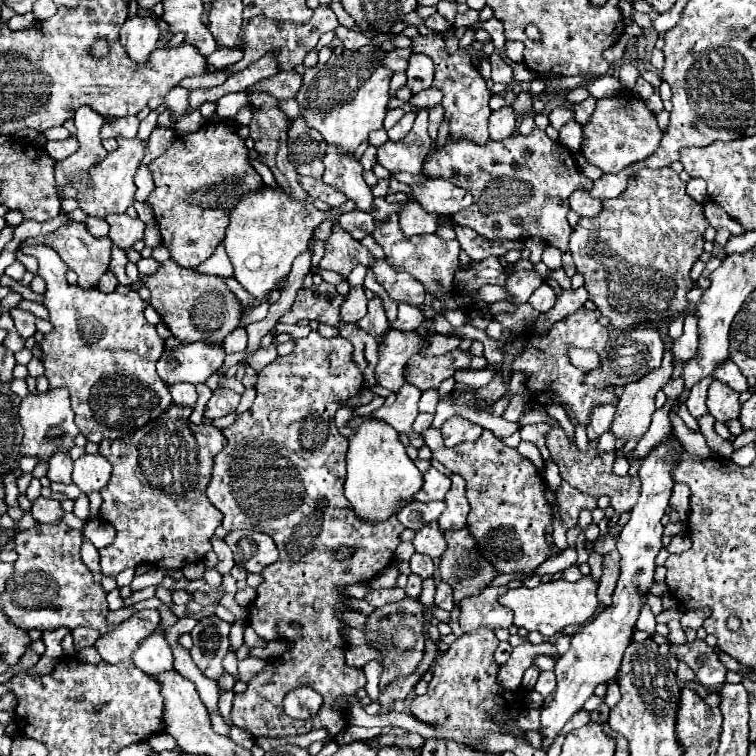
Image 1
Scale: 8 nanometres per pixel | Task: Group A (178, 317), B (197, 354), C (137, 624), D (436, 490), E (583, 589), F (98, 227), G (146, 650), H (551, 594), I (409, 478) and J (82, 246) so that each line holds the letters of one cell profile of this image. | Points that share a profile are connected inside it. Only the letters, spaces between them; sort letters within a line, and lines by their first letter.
A
B
C
D
E H
F
G
I
J

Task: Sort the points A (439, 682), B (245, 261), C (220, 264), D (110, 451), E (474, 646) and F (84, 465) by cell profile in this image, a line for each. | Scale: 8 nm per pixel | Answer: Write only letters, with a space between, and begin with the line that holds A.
A E
B
C
D
F

